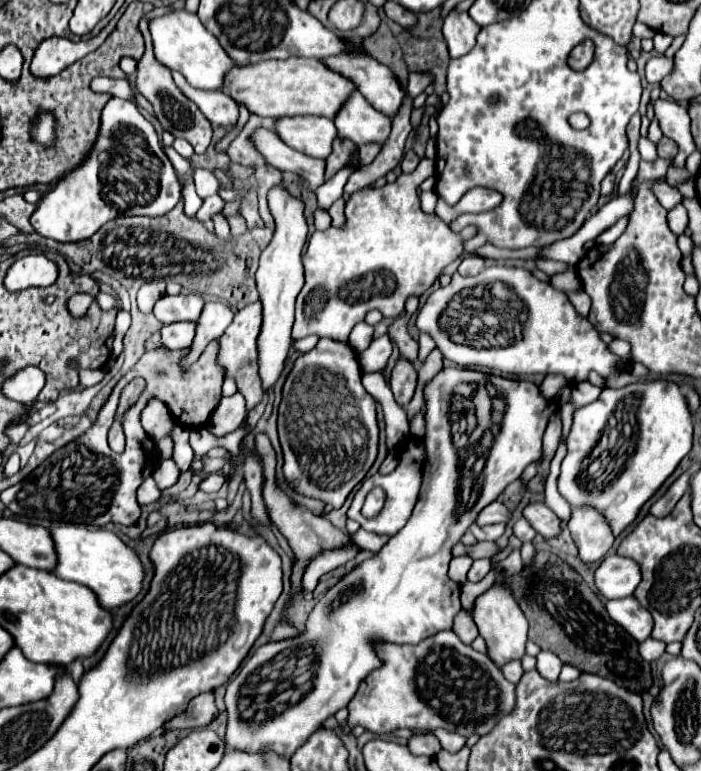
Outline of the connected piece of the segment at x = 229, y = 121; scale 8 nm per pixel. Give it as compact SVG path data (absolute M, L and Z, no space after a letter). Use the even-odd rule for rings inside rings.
M172 73L176 85L182 89L182 93L186 97L190 97L198 109L206 115L206 119L212 125L230 125L234 127L238 123L238 103L232 101L232 97L228 97L228 93L224 91L202 91L202 89L194 89L186 83L186 79L180 73Z

